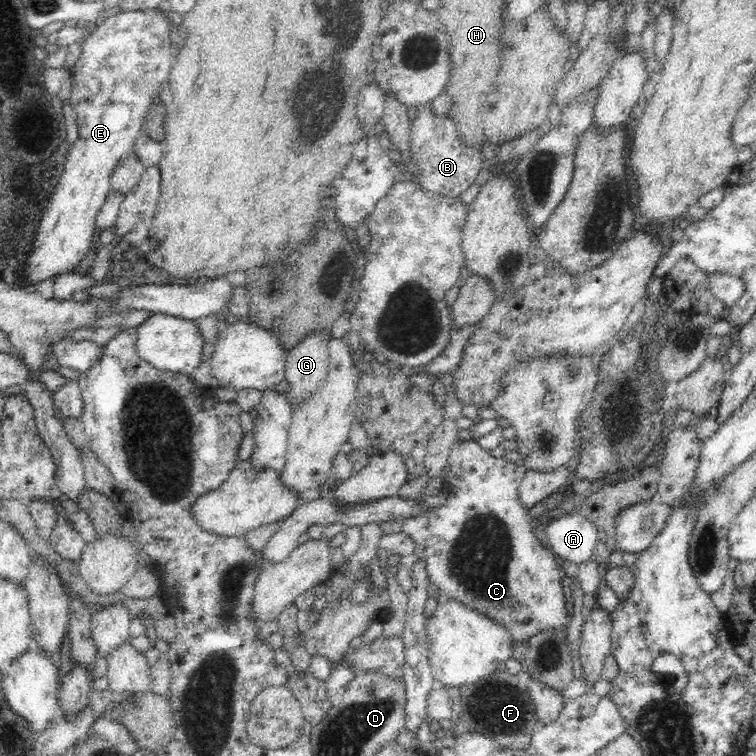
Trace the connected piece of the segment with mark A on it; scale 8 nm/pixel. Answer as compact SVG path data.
M578 514L552 520L546 526L546 534L554 555L576 565L591 560L598 544L597 527Z

